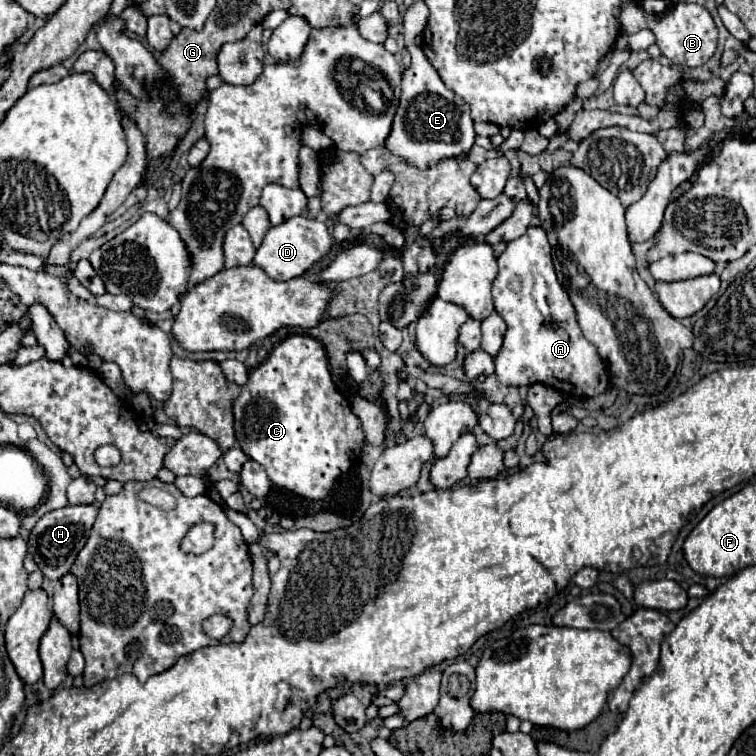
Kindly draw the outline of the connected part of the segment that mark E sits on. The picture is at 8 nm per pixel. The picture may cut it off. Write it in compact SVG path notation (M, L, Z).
M415 40L407 42L407 50L411 52L411 66L405 68L401 78L401 100L385 148L407 164L425 170L441 160L467 154L473 148L477 134L473 130L469 104L443 84Z

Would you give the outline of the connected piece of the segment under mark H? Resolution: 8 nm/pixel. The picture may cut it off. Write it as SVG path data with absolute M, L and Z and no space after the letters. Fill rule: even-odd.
M85 504L85 506L65 506L59 510L51 510L43 518L39 518L35 528L29 532L27 550L45 578L59 580L71 570L79 550L85 546L85 540L89 538L95 516L97 516L97 508L93 504Z

